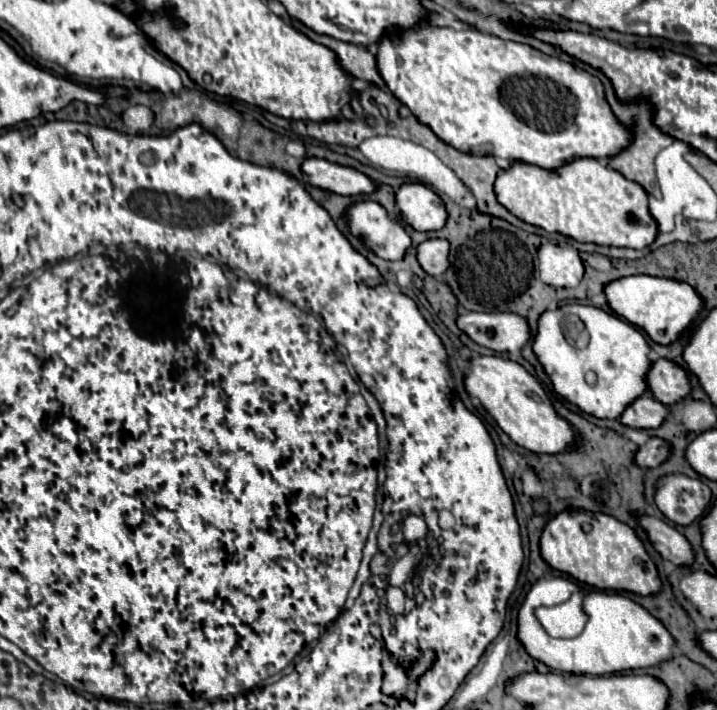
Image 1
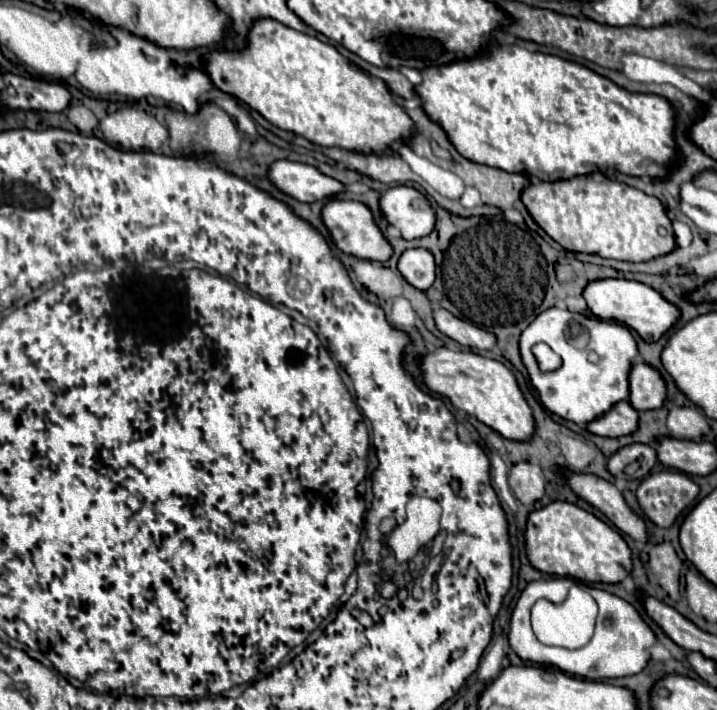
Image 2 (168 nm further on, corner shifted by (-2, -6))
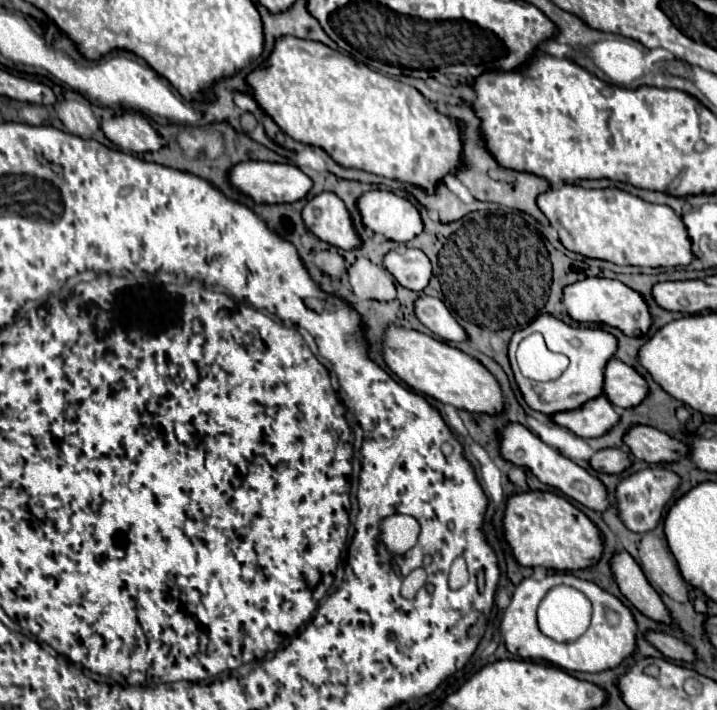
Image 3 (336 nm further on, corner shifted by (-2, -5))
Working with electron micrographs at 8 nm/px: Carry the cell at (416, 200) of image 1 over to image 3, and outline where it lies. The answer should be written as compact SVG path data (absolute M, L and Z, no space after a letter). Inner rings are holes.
M371 190L359 198L357 206L365 226L377 234L385 234L389 240L407 242L423 232L419 210L391 190Z

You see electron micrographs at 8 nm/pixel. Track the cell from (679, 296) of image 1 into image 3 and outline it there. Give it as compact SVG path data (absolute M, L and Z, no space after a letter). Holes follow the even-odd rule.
M587 278L567 286L563 290L563 296L565 296L565 308L569 316L577 322L607 324L607 326L623 330L627 336L647 336L653 324L653 316L649 312L649 304L645 302L645 298L619 280Z

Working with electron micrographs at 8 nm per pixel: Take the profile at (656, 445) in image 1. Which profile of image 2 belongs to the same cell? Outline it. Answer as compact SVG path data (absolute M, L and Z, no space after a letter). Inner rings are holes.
M633 443L621 447L607 459L607 469L617 479L643 479L657 463L657 453L651 445Z

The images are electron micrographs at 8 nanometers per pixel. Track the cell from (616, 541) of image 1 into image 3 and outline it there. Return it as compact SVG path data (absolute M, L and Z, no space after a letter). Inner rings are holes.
M523 492L507 500L505 536L521 566L543 566L557 572L575 572L595 566L603 556L601 530L569 500L553 492Z

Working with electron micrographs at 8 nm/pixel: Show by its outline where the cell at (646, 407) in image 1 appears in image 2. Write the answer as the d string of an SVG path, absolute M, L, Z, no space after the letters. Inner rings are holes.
M619 401L607 413L587 423L585 429L601 437L621 437L637 431L637 421L639 421L639 415L629 405L629 401Z

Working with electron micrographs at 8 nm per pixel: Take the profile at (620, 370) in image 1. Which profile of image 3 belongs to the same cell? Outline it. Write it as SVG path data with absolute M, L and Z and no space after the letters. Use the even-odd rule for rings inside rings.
M541 314L537 320L533 320L527 328L515 332L515 336L511 338L511 344L509 344L509 360L511 360L511 366L513 366L513 372L515 372L515 380L517 380L517 386L525 398L525 402L537 410L537 412L543 412L547 416L553 416L557 412L567 412L567 410L577 410L581 406L585 406L585 402L597 398L603 394L603 380L605 380L605 366L611 358L615 358L615 352L617 352L617 338L603 330L603 328L581 328L581 326L571 326L571 324L565 324L563 320L555 318L553 314ZM533 332L541 332L545 336L545 342L547 342L547 348L551 352L561 352L565 354L571 362L569 362L569 368L557 378L557 380L551 380L551 382L535 382L535 380L529 380L521 374L519 366L517 366L517 360L515 360L515 350L517 350L517 344L533 334Z

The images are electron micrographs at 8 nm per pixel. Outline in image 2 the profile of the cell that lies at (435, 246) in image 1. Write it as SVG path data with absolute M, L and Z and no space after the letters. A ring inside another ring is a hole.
M407 249L397 261L397 269L409 285L427 291L435 281L435 261L427 249Z

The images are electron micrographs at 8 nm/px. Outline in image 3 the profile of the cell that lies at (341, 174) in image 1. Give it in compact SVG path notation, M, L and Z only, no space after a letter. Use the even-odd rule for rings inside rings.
M241 162L231 170L231 184L237 186L243 194L251 196L255 202L265 204L283 204L297 202L309 194L313 180L293 164L275 164L275 162Z

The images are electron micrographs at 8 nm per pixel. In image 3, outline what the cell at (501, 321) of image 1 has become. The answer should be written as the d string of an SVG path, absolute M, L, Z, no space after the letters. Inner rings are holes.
M421 296L415 302L415 314L439 338L443 338L447 342L467 340L467 332L455 322L451 312L445 308L445 304L439 298Z

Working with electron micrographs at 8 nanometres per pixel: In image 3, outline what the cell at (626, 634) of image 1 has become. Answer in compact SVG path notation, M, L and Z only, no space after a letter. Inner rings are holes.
M549 574L543 580L525 578L517 586L517 590L511 598L511 604L503 614L501 636L505 640L507 650L513 656L521 656L523 660L545 660L563 670L573 670L573 672L603 672L603 670L617 668L621 664L621 660L633 656L637 650L637 622L635 622L633 612L613 594L609 594L603 588L599 588L597 584L581 580L573 574ZM557 584L573 586L573 588L581 590L583 594L587 594L587 598L593 602L593 620L591 620L589 630L571 644L555 642L555 640L543 636L541 630L537 628L537 618L535 618L537 602L541 602L541 598Z

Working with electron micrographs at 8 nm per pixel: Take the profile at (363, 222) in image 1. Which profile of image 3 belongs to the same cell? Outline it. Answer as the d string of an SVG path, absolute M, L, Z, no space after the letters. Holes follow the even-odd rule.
M323 192L311 198L303 208L303 220L317 238L331 246L341 250L357 250L363 244L345 202L333 192Z

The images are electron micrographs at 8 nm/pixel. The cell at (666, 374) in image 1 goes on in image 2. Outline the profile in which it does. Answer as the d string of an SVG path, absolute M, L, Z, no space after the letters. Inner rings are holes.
M637 359L631 365L629 373L629 403L637 411L647 409L659 409L665 401L665 383L661 375L645 365L637 363Z

